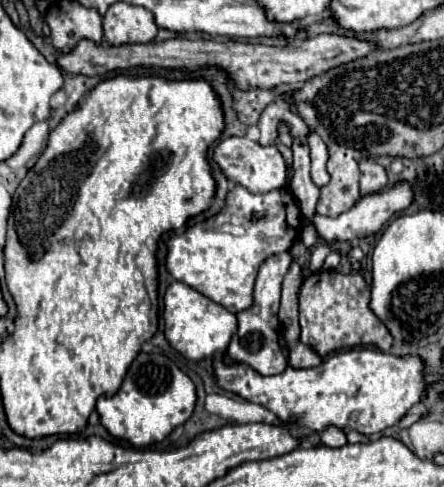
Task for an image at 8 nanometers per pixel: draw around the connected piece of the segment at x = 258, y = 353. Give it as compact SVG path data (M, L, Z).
M280 253L280 255L268 257L258 271L258 279L256 279L256 287L254 287L254 305L258 307L258 313L242 311L236 315L238 331L234 333L226 353L238 363L246 363L246 365L254 367L260 375L278 375L286 369L286 355L282 353L282 347L278 341L278 329L280 329L278 307L280 307L282 279L288 273L292 261L294 259L290 253Z

